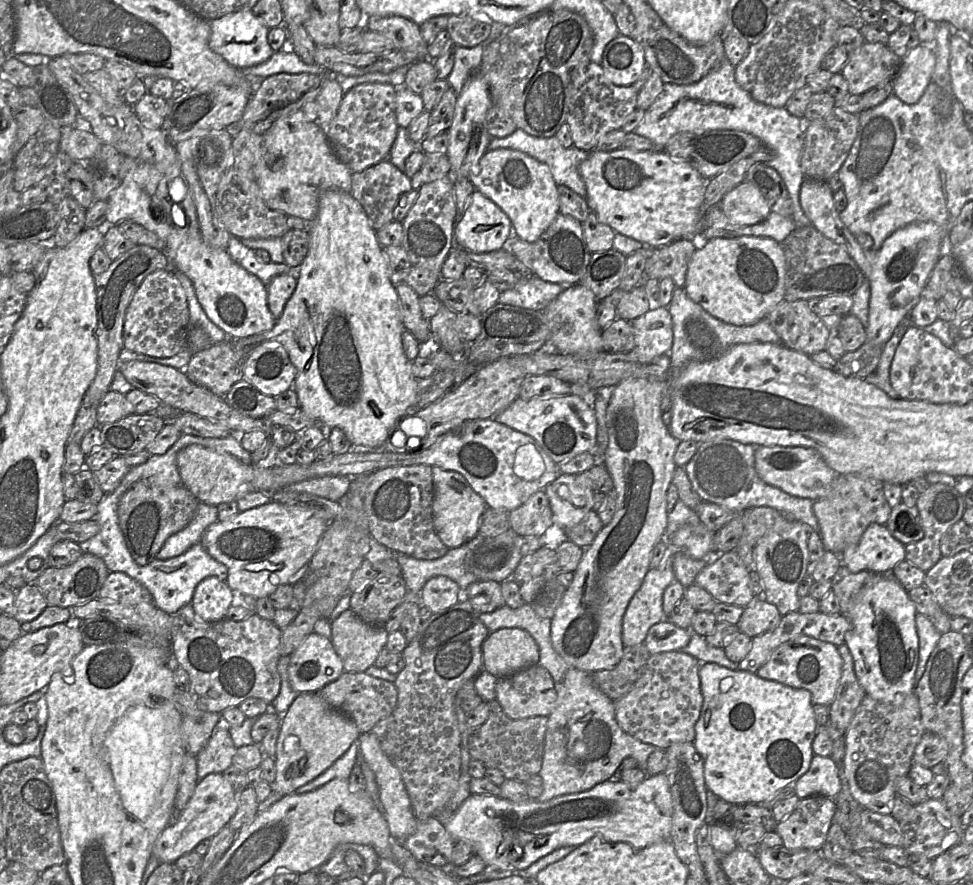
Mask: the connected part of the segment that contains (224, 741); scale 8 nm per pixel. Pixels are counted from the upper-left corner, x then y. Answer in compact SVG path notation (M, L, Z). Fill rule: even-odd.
M228 726L218 727L204 749L197 755L198 781L211 773L223 773L233 765L236 751Z

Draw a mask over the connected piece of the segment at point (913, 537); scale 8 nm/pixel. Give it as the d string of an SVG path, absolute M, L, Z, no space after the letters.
M901 502L892 508L885 525L891 535L904 545L917 542L924 537L917 506L908 506Z

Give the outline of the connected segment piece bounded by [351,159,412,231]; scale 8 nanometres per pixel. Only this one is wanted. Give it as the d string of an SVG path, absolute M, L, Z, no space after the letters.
M389 159L352 174L352 196L362 205L375 231L391 222L399 198L412 189L410 178Z

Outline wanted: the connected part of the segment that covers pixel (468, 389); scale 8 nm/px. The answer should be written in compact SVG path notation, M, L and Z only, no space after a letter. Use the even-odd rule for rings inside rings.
M499 358L495 361L489 362L487 364L484 364L483 366L479 367L478 369L476 369L468 378L466 378L456 389L448 392L447 394L445 394L442 398L440 398L438 401L428 405L427 407L425 407L424 409L418 411L415 415L411 416L411 417L418 417L421 418L426 425L426 434L422 437L419 438L417 436L412 436L410 438L406 439L406 445L403 447L397 447L394 446L398 449L400 448L406 448L407 449L407 453L412 453L412 452L416 452L416 451L423 451L426 449L429 449L432 445L435 444L435 442L438 440L439 437L441 437L442 435L454 431L454 430L458 430L465 422L469 421L469 420L474 420L474 419L488 419L488 418L493 418L500 412L502 412L503 410L505 410L508 406L510 406L515 399L518 398L519 395L519 391L520 391L520 387L522 382L524 381L524 379L527 376L525 375L525 373L523 371L521 371L518 368L515 368L513 366L511 366L508 361L506 359L503 358Z

